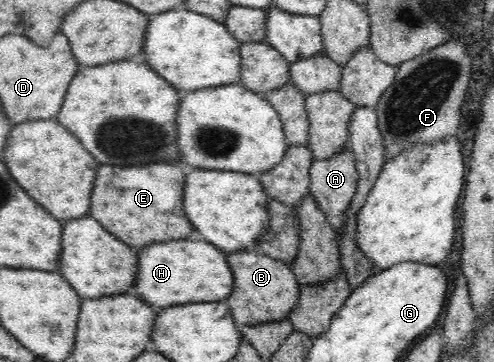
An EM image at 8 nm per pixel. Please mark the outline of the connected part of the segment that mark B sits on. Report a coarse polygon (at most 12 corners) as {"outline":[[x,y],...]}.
{"outline":[[255,250],[226,253],[236,325],[289,319],[292,266]]}

